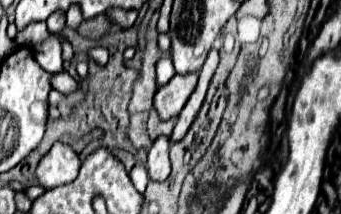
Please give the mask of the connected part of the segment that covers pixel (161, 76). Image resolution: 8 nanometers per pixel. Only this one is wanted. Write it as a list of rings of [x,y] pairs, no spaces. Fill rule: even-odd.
[[[169,57],[159,59],[159,63],[157,63],[157,89],[163,87],[163,85],[167,85],[173,75],[175,75],[175,69],[173,69],[171,59]]]

